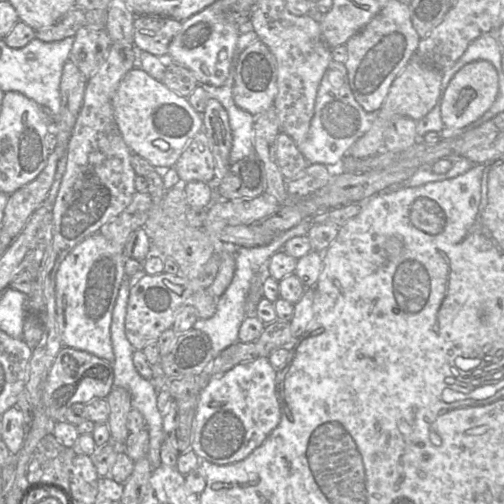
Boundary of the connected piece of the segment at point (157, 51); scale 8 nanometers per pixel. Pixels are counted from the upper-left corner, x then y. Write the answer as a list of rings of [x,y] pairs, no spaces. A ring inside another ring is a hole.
[[[136,16],[133,24],[134,46],[138,51],[168,58],[168,47],[181,26],[181,21],[167,16]]]

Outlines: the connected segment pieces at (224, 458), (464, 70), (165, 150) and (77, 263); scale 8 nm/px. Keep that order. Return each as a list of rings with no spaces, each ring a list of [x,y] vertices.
[[[267,357],[240,363],[212,377],[198,394],[191,449],[199,459],[227,465],[247,458],[278,426],[281,409],[277,396],[277,370]]]
[[[477,60],[463,66],[449,82],[442,102],[441,118],[445,127],[463,128],[479,119],[495,102],[499,91],[498,73],[487,60]]]
[[[134,67],[122,78],[113,95],[112,108],[126,145],[159,173],[174,167],[187,144],[203,130],[202,115],[192,108],[188,99],[171,91],[140,67]]]
[[[100,232],[79,243],[56,273],[56,317],[63,347],[93,354],[111,364],[114,352],[110,326],[118,292],[125,275],[126,257]]]

